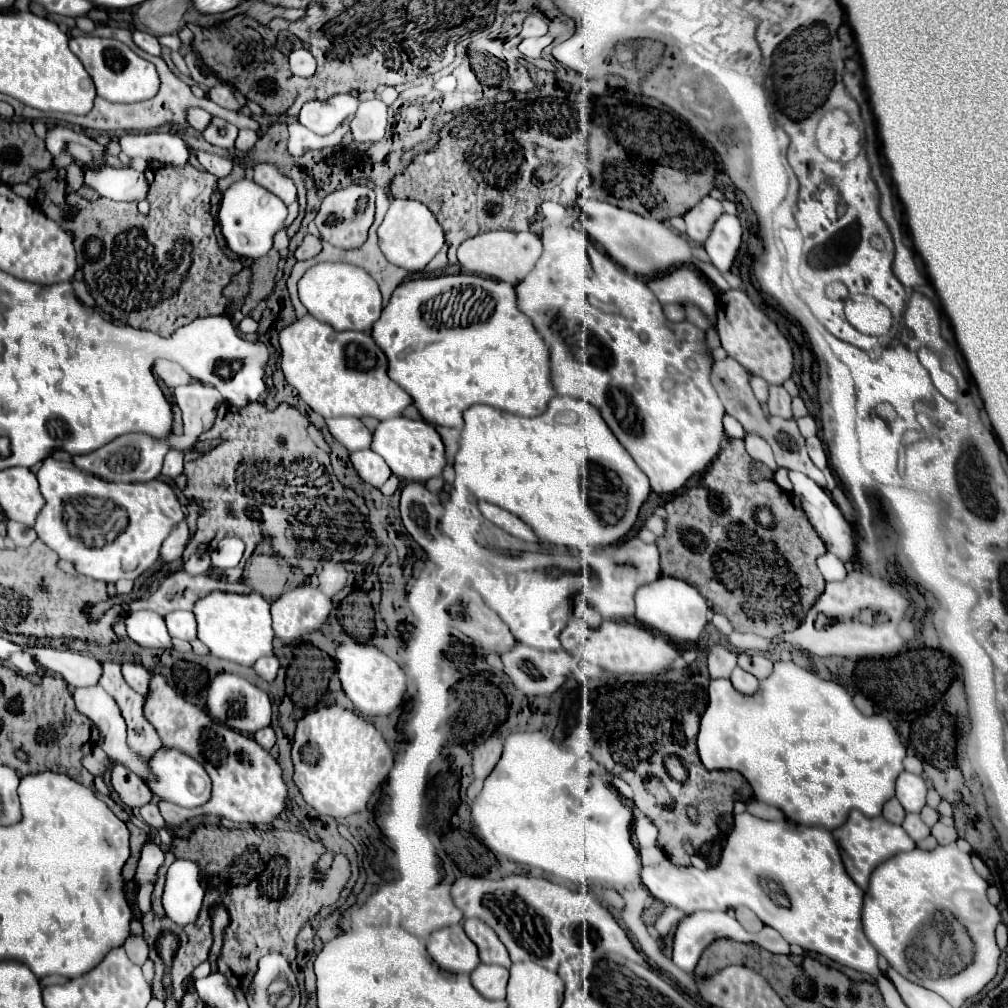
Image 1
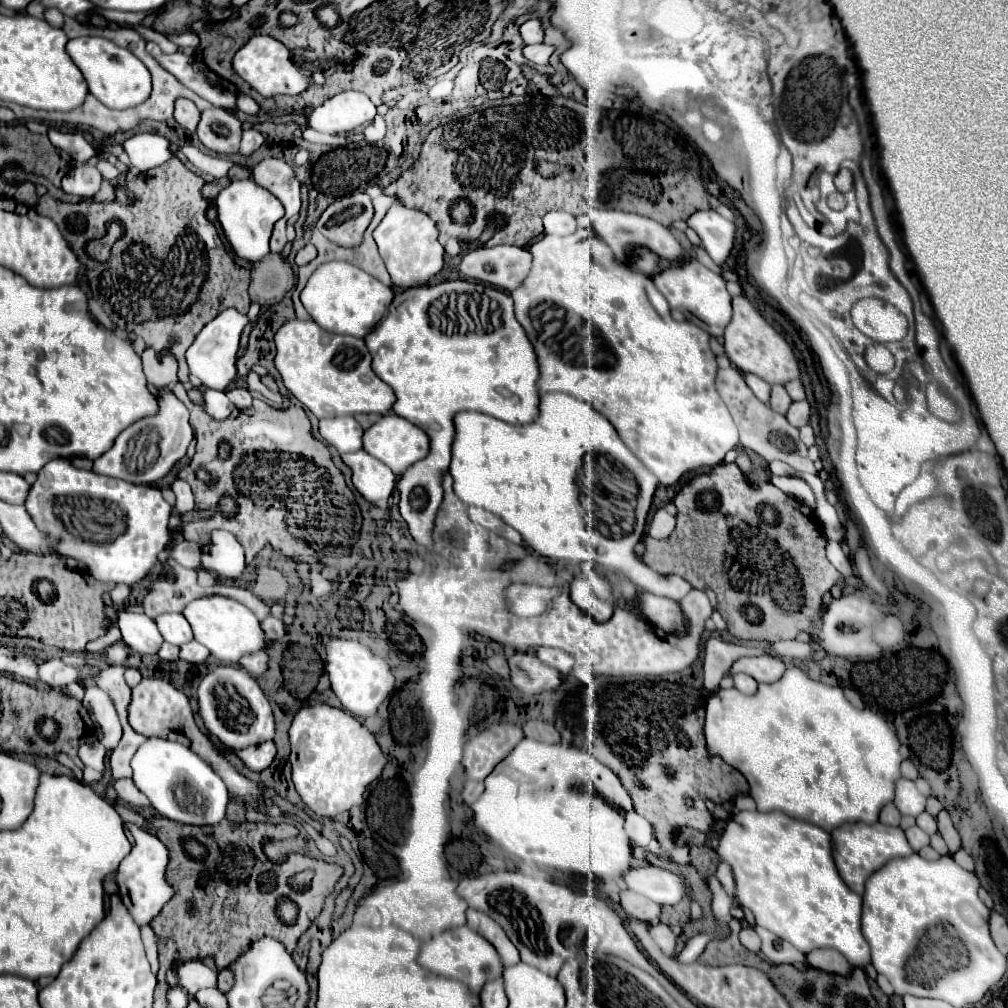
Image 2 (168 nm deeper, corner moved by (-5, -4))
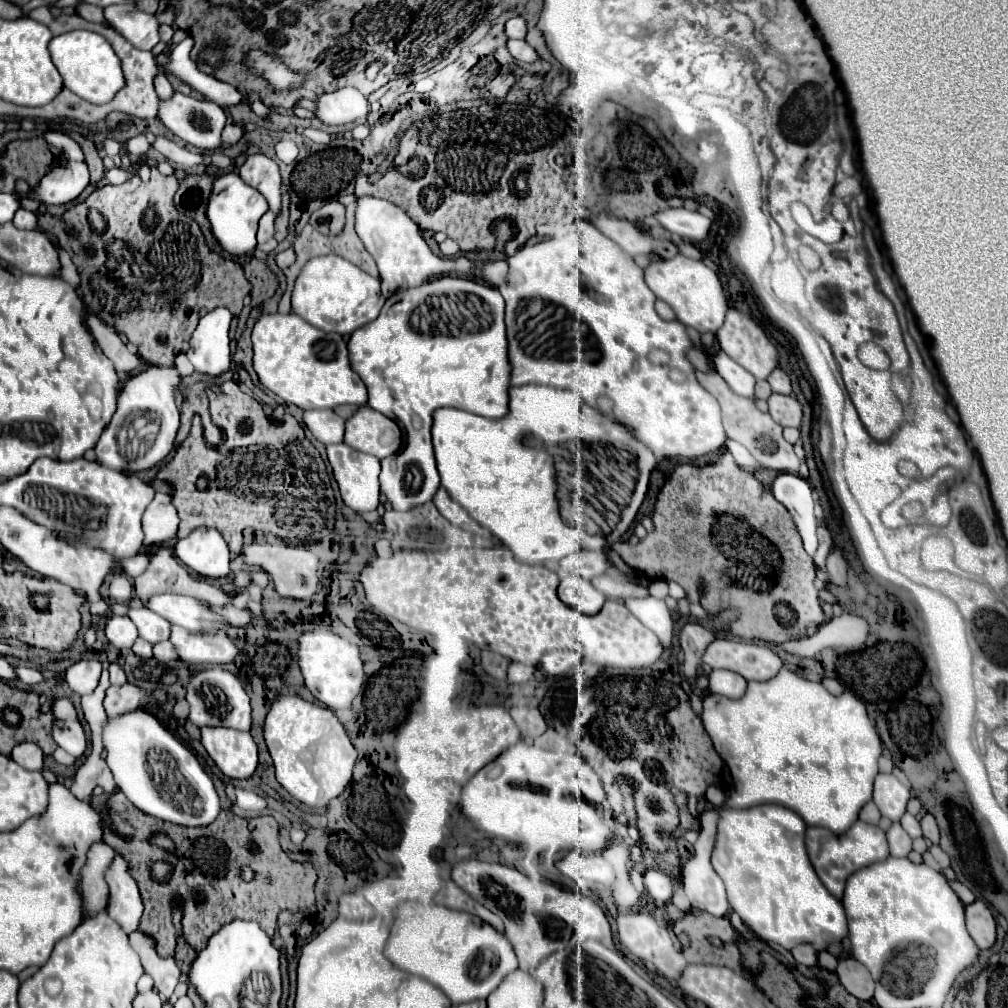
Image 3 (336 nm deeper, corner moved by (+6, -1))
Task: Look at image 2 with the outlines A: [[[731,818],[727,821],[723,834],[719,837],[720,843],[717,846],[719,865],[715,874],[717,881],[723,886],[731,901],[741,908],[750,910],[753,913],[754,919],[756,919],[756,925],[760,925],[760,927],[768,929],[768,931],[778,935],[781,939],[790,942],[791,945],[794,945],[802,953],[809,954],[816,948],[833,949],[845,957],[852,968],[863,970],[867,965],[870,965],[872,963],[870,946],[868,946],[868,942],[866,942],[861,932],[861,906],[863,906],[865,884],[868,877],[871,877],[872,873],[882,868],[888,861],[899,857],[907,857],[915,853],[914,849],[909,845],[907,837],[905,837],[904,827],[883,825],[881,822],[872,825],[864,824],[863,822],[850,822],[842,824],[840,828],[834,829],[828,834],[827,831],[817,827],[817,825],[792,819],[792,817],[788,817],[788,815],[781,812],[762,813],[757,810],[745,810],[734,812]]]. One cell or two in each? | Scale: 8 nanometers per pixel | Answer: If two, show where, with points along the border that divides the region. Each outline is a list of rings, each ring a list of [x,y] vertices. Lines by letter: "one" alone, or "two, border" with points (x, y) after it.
A: two, border (829, 833), (833, 861), (838, 876), (854, 892), (862, 896)

